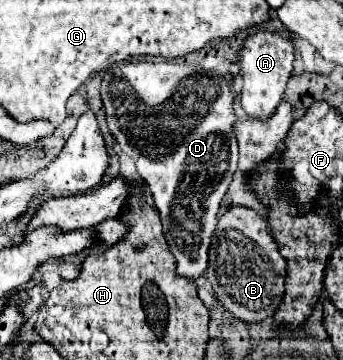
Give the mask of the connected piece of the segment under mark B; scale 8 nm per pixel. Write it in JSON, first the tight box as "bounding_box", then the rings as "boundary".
{"bounding_box":[205,207,285,325],"boundary":[[[223,207],[209,247],[209,267],[205,271],[205,279],[209,281],[225,315],[247,325],[273,317],[285,291],[285,267],[285,259],[279,255],[277,243],[271,237],[265,219],[255,209]]]}

